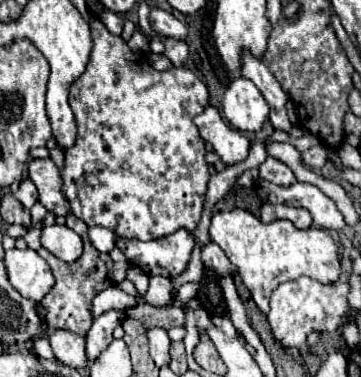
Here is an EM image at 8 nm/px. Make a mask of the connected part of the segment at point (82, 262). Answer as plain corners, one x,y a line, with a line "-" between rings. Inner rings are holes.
77,218
77,234
79,234
81,240
83,240
83,254
79,256
79,260
75,260
75,262
71,262
71,264
61,262
59,258
55,258
53,254
49,254
47,250
37,250
37,252
39,252
41,258
47,260
47,264
49,264
51,270
53,270
53,276
55,276
55,286
53,286
51,292
41,300
41,302
47,306
47,310
49,310
49,312
47,312
47,318
45,318
47,326
49,326
51,330
55,330
55,328
67,328
67,330
71,330
71,332
77,332
77,334
85,336
85,332
87,332
89,326
93,324
93,310
91,310
93,298
95,298
101,290
113,286
113,280
111,280
111,272
109,272
109,268
107,268
107,266
111,266
109,254
103,254
103,252
99,252
99,250
93,248
93,244
91,244
89,238
87,238
87,226
85,226
85,222
81,222
79,218

